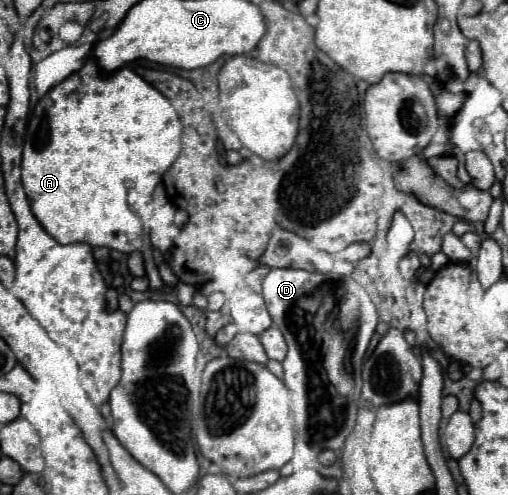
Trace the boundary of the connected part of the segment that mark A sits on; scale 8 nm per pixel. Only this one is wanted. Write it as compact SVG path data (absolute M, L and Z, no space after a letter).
M87 60L77 74L49 90L49 98L53 98L49 110L41 110L41 106L33 110L37 118L29 118L23 144L21 180L35 218L59 244L87 242L119 252L141 252L147 262L147 274L151 274L147 276L151 290L163 288L163 280L151 260L147 224L153 214L151 194L161 182L161 172L173 164L181 150L183 126L175 108L133 70L121 68L107 74L93 60Z

